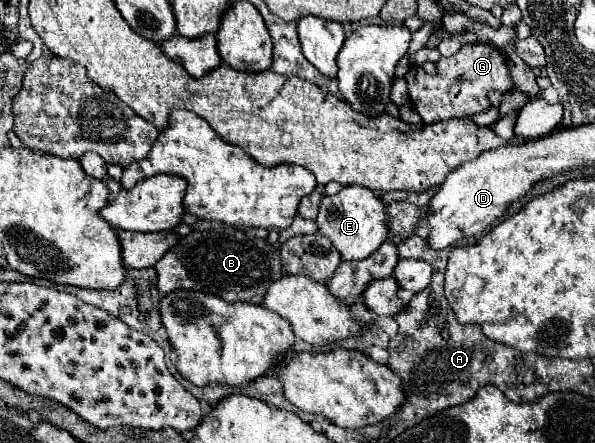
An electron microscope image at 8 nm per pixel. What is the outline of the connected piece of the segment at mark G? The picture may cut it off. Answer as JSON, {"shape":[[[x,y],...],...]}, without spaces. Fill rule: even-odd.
{"shape":[[[468,43],[456,55],[448,59],[440,59],[436,63],[438,75],[432,79],[424,75],[420,67],[410,67],[406,81],[410,87],[410,101],[414,109],[420,113],[424,123],[444,121],[454,115],[476,115],[490,109],[488,91],[502,91],[508,93],[514,89],[514,81],[508,71],[508,63],[500,49],[486,43]],[[462,77],[462,81],[458,81]]]}

